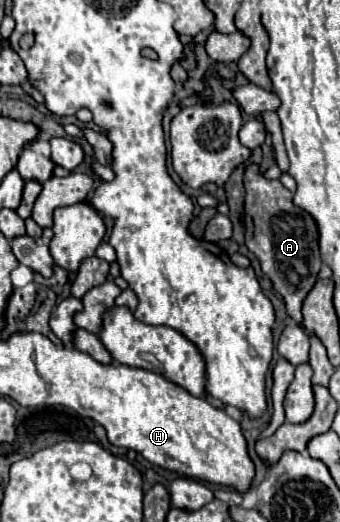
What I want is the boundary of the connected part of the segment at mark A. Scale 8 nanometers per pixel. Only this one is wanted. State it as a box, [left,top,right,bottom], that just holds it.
[244,165,320,323]

